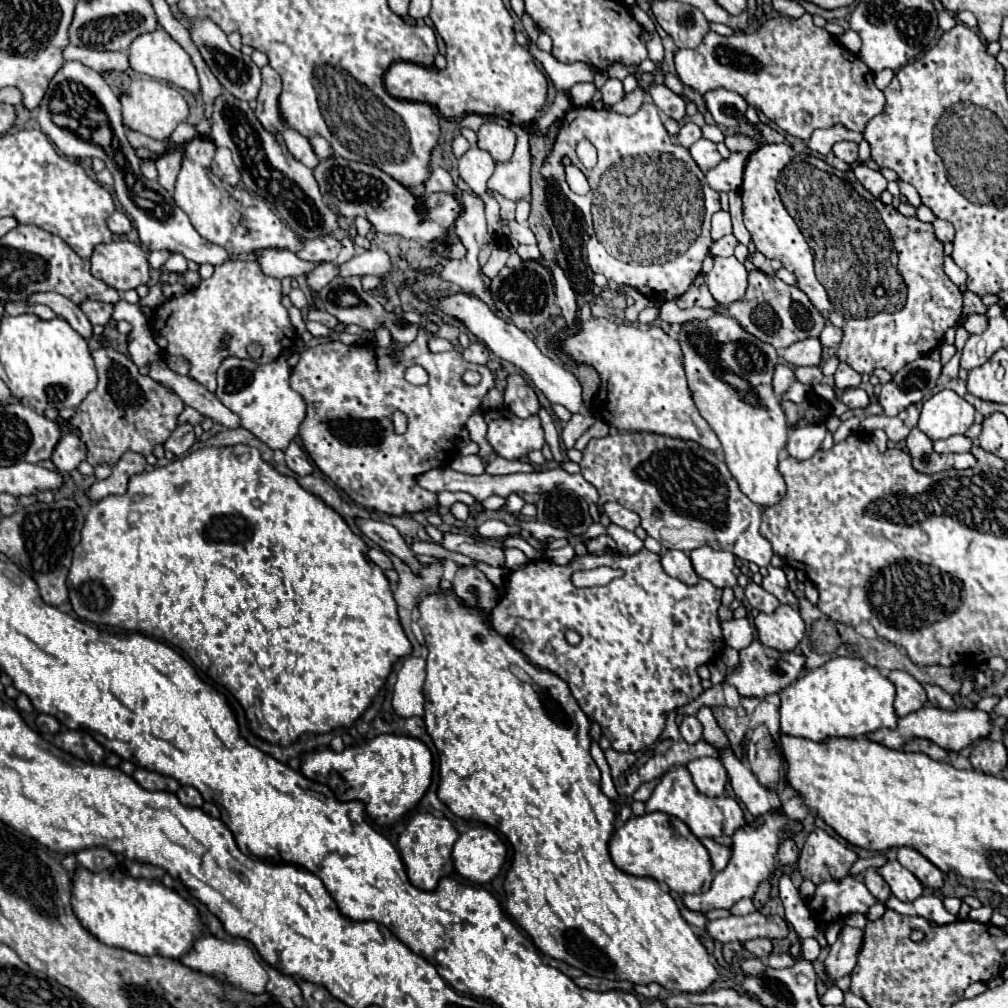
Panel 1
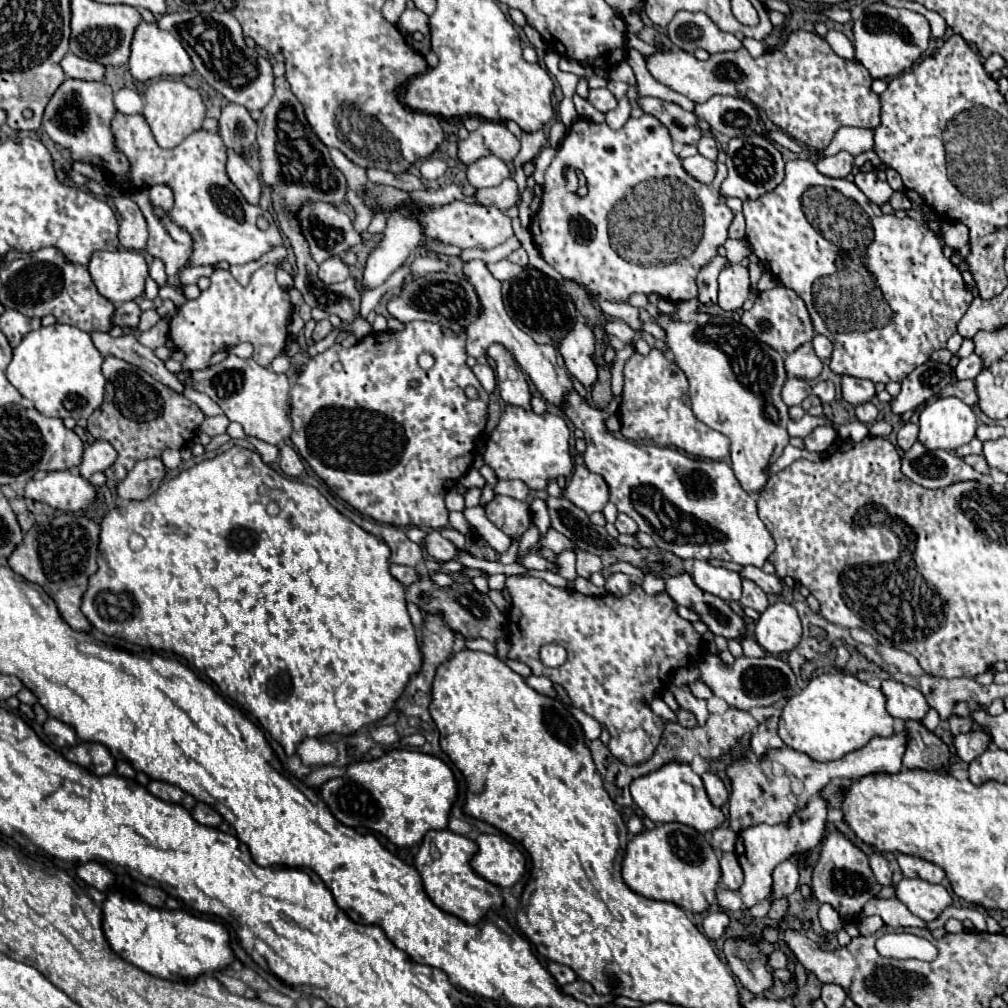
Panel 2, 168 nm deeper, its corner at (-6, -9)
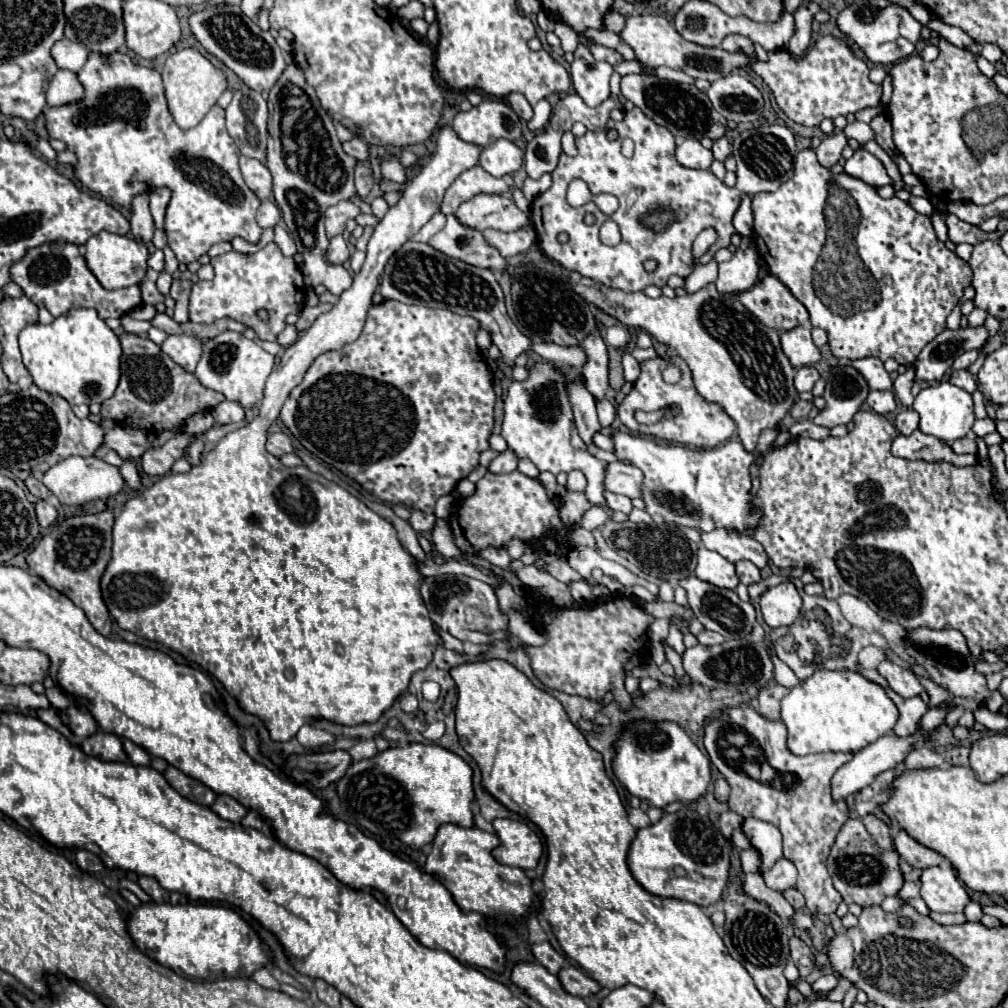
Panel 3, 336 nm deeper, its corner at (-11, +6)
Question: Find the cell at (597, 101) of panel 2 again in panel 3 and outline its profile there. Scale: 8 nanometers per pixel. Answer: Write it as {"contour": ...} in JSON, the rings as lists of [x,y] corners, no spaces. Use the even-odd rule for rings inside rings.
{"contour":[[[580,44],[574,52],[574,62],[570,70],[572,86],[588,106],[598,106],[606,98],[610,98],[612,72],[614,70],[608,62],[598,62],[592,58],[588,46]]]}

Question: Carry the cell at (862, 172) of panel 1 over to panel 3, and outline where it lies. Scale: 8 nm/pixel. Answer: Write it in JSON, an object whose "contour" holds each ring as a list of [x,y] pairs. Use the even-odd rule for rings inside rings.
{"contour":[[[856,150],[854,156],[844,164],[844,172],[854,176],[854,178],[868,182],[874,188],[892,184],[892,180],[886,174],[882,162],[876,156],[872,156],[868,150]]]}

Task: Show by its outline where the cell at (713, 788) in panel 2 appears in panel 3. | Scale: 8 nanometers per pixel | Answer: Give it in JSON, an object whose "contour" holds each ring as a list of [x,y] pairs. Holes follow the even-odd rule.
{"contour":[[[718,778],[714,782],[714,796],[718,802],[726,802],[728,800],[728,794],[730,794],[730,788],[728,788],[728,782],[724,778]]]}

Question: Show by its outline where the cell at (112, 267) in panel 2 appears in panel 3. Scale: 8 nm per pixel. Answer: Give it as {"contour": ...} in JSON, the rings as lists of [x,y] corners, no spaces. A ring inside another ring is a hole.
{"contour":[[[100,232],[88,240],[84,244],[84,258],[86,258],[86,264],[92,270],[92,274],[108,290],[140,284],[144,280],[146,268],[148,268],[146,266],[148,250],[142,242],[138,242],[130,236],[118,236],[118,234],[110,234],[110,232]]]}

